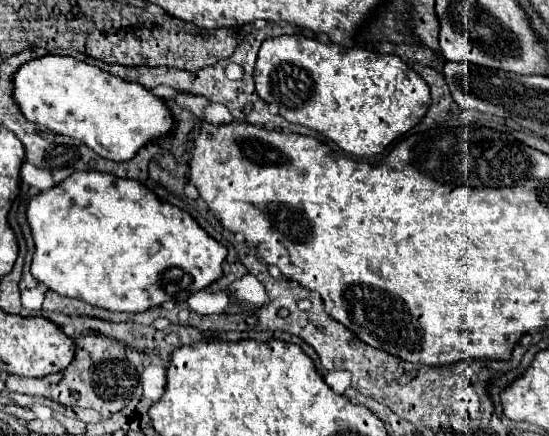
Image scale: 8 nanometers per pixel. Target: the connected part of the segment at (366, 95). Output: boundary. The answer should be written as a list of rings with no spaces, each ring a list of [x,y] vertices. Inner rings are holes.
[[[301,34],[267,38],[257,54],[253,78],[257,94],[267,104],[277,104],[279,114],[287,122],[313,128],[323,136],[331,138],[345,152],[359,158],[369,158],[383,152],[395,138],[409,132],[425,116],[431,104],[427,82],[399,56],[379,54],[359,46],[353,48],[341,48],[337,44],[327,46],[315,38],[307,38]]]

